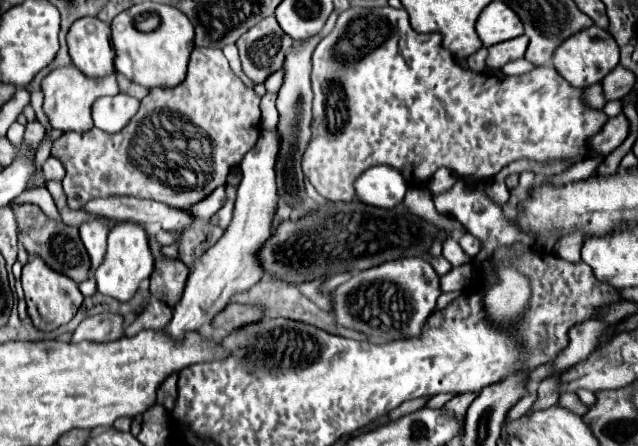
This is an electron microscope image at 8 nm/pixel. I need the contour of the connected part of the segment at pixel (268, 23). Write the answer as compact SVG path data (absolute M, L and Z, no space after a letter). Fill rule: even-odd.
M274 16L264 18L260 24L242 34L236 42L240 50L242 70L250 80L262 84L270 74L278 72L284 66L286 52L294 40L288 40Z

